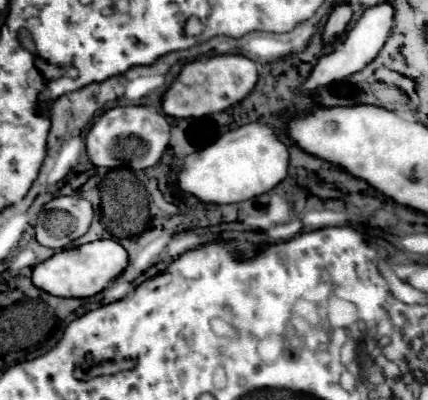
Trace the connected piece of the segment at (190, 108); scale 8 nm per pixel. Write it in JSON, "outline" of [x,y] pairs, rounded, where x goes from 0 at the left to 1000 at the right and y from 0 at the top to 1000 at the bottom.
{"outline":[[[502,138],[428,163],[414,198],[386,228],[371,283],[395,293],[479,293],[558,258],[600,208],[600,163],[568,138]]]}

